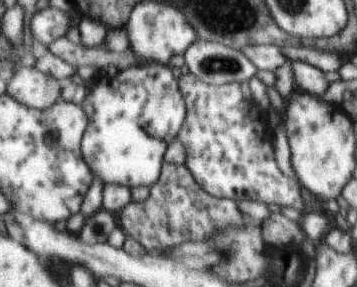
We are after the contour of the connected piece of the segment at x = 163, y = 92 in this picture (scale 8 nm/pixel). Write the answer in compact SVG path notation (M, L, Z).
M143 61L123 70L117 69L117 73L113 76L101 73L80 106L88 119L88 128L84 133L80 151L84 154L84 161L93 171L93 175L97 175L104 185L149 188L155 184L163 168L164 154L168 146L179 136L187 119L187 101L180 93L180 89L177 89L177 81L173 79L171 71L165 67L165 64Z

